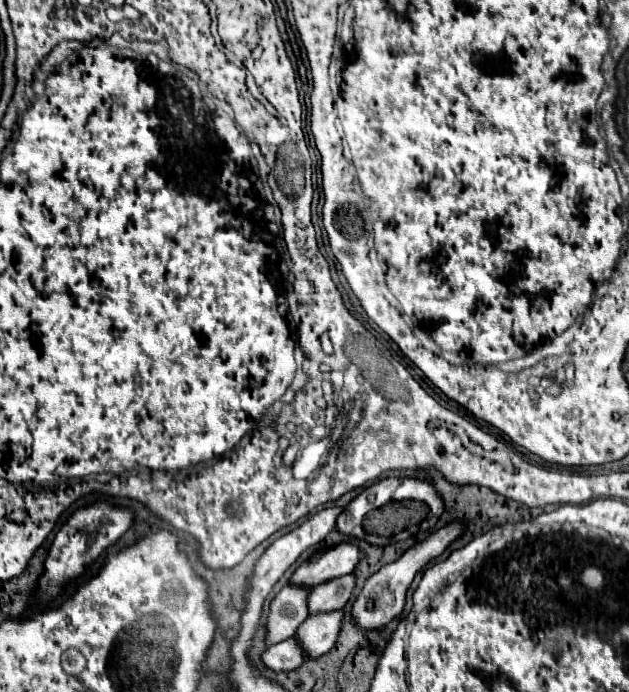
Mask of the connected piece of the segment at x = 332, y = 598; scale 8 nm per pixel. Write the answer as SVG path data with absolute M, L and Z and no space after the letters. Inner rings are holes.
M354 575L338 577L334 581L328 581L328 585L312 589L312 593L308 595L308 613L314 615L314 613L340 611L350 599L352 589L354 589Z

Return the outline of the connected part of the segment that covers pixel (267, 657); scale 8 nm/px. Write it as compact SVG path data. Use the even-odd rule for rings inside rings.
M294 637L270 647L266 653L262 653L262 663L270 671L294 671L304 661L306 661L306 655L302 653L302 649Z

